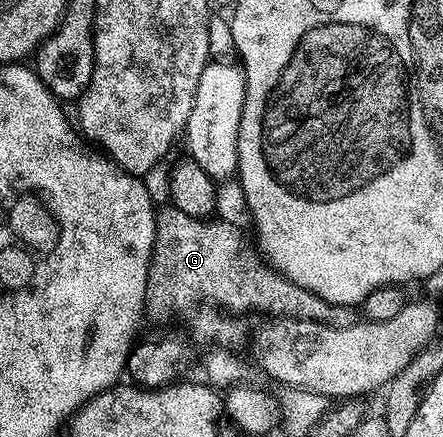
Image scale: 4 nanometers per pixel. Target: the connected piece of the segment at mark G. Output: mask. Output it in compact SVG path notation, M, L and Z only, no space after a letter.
M172 204L164 205L155 216L155 243L147 277L147 306L183 318L197 337L211 342L207 344L222 343L219 341L230 328L234 314L255 313L276 318L300 318L329 324L333 328L349 328L357 320L356 307L333 304L321 295L309 292L309 288L293 284L293 280L289 280L284 271L276 270L254 245L251 247L247 243L245 235L247 234L242 229L233 224L220 220L194 219Z

